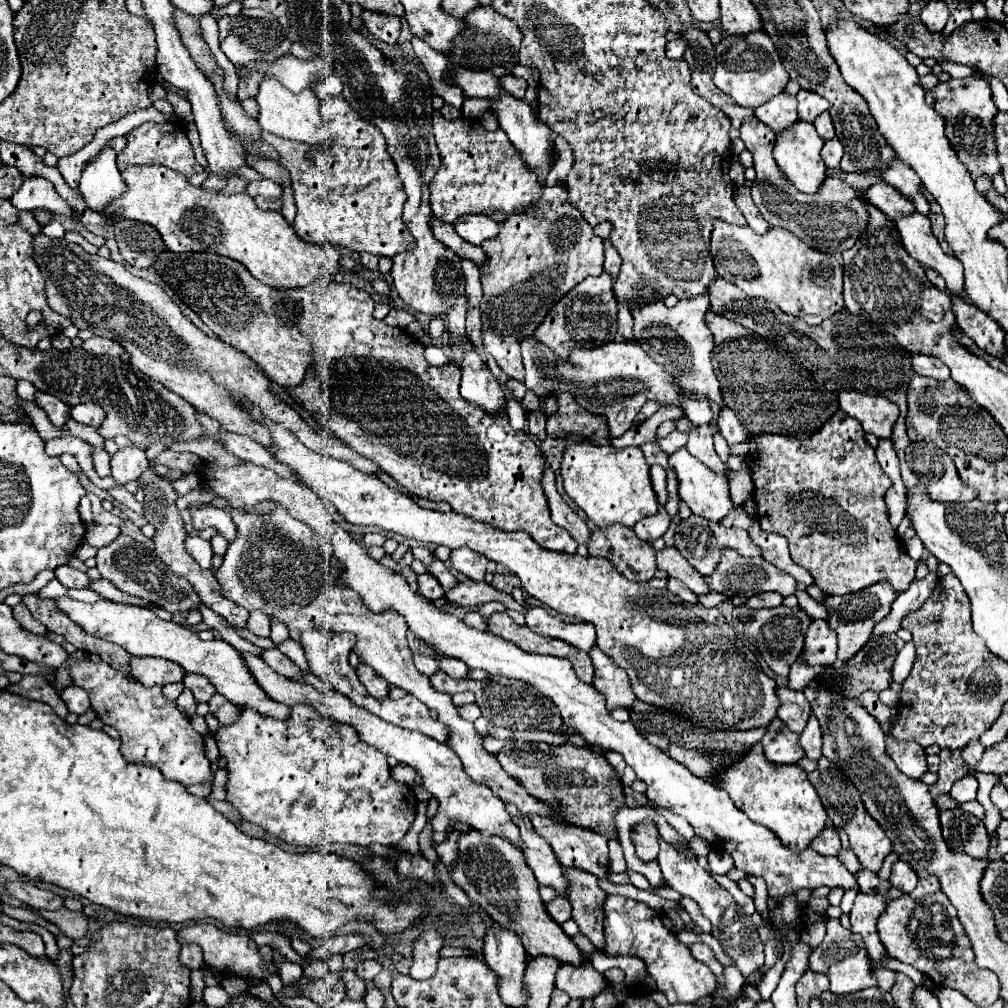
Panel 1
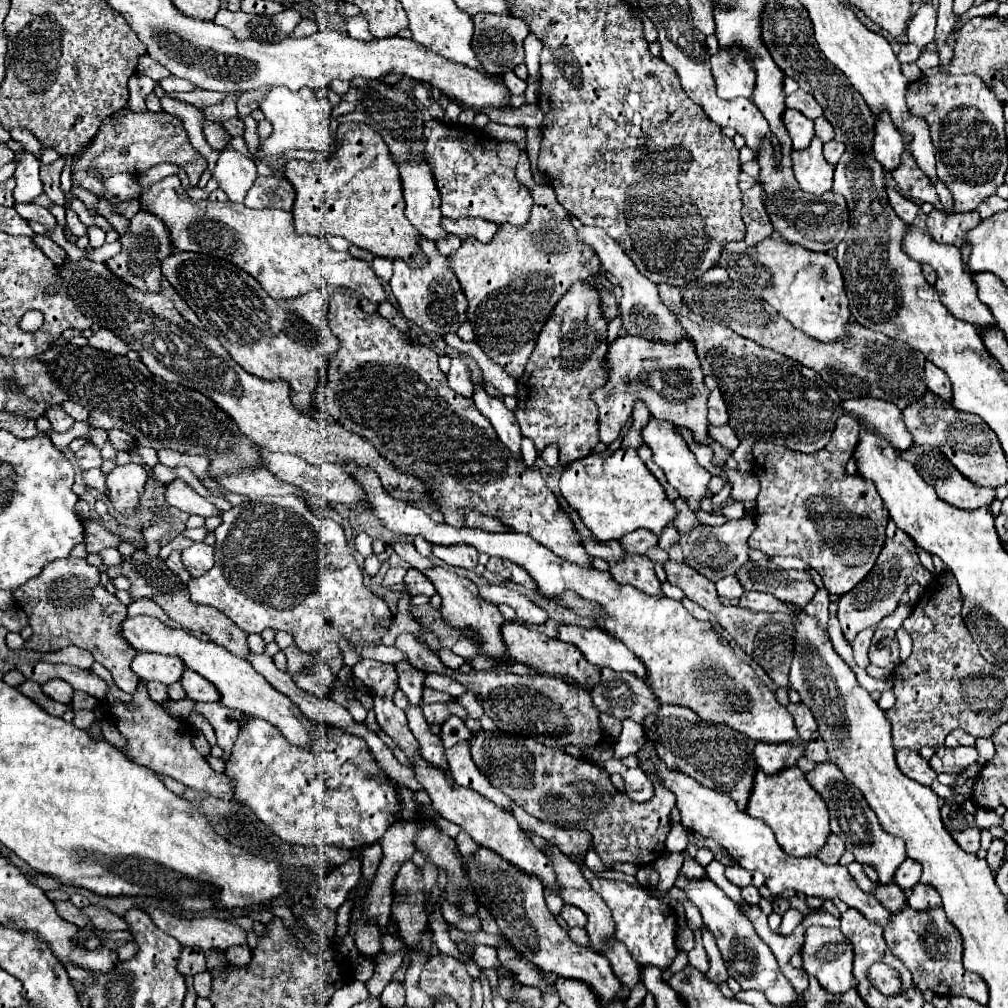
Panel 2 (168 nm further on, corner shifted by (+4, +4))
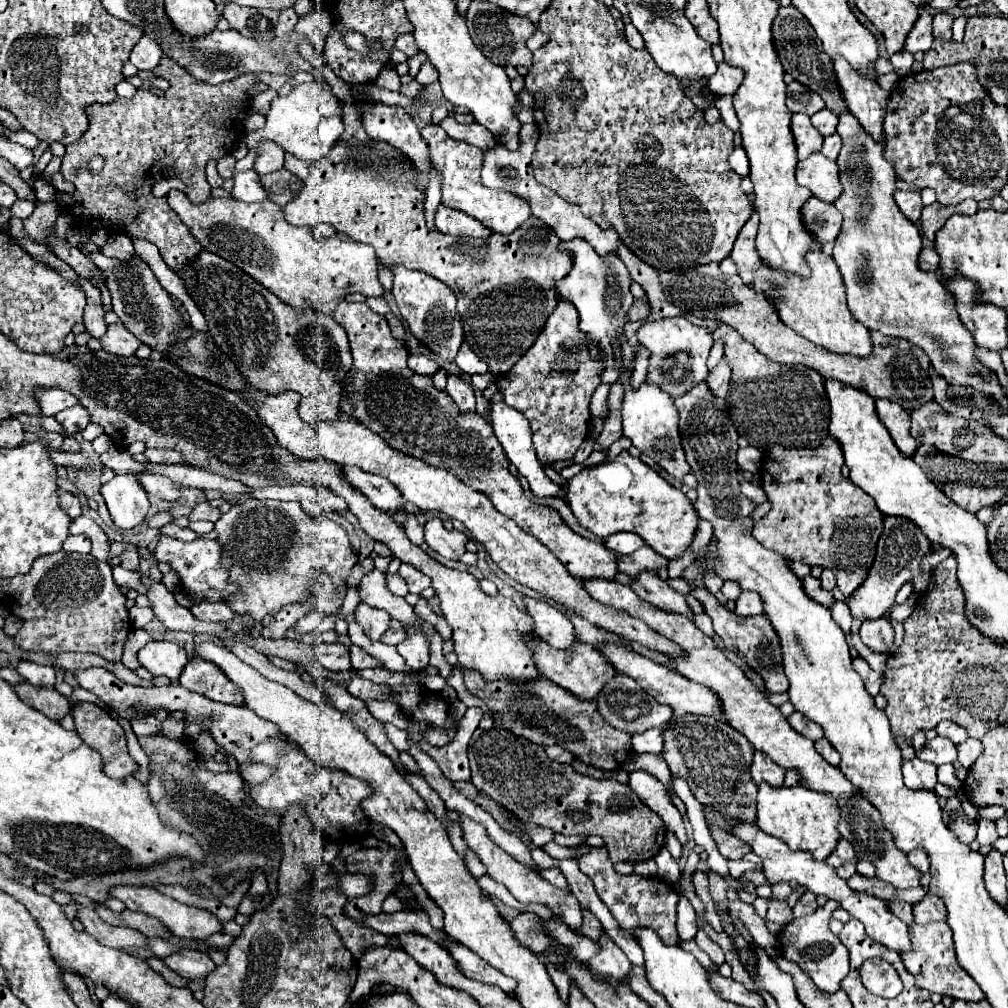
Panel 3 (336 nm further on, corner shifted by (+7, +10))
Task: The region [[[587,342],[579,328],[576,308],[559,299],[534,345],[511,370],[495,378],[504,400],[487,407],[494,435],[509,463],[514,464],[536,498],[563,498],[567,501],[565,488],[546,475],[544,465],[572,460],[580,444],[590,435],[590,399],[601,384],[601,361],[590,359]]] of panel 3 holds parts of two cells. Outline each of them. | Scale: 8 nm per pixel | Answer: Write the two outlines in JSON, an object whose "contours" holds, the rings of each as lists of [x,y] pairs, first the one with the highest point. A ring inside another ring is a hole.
{"contours":[[[[559,299],[534,345],[511,370],[495,378],[496,386],[504,396],[503,402],[527,418],[535,452],[544,465],[572,460],[580,444],[590,435],[590,399],[601,384],[601,361],[590,359],[587,342],[579,328],[576,308]]],[[[503,401],[490,403],[487,408],[492,420],[491,426],[494,435],[504,449],[509,463],[514,464],[522,480],[529,485],[530,490],[532,491],[531,494],[536,498],[563,498],[563,500],[567,501],[565,488],[558,486],[557,483],[553,482],[546,475],[544,464],[537,457],[534,443],[532,441],[532,431],[527,418],[524,417],[524,414],[518,412],[518,410],[514,410],[514,408],[511,408],[510,406],[507,406]]]]}

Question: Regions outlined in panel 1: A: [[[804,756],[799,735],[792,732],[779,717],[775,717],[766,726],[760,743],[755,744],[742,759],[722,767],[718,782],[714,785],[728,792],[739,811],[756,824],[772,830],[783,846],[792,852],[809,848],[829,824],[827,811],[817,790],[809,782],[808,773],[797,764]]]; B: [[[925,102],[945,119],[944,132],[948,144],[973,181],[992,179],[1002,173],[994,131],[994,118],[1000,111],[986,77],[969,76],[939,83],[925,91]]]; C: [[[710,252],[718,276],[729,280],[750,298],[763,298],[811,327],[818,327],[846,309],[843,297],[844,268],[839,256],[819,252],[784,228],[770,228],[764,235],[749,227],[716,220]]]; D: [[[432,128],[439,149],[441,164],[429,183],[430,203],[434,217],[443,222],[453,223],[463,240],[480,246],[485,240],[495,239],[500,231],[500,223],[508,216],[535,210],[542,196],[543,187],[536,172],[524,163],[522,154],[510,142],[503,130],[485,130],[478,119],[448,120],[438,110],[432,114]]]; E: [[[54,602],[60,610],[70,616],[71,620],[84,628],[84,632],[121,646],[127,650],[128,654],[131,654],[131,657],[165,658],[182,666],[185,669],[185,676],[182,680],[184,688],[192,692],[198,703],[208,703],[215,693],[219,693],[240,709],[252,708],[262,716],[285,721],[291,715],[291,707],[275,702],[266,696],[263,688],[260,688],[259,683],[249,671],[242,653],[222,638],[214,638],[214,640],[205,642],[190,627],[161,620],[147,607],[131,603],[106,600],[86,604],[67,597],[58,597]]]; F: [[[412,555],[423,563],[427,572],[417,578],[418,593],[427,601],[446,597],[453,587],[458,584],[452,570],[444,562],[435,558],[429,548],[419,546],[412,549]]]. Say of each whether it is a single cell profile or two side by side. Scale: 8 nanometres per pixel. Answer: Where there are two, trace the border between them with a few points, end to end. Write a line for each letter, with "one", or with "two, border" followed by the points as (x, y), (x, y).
A: two, border (760, 742), (763, 754), (771, 762), (775, 764), (796, 764)
B: one
C: one
D: two, border (454, 223), (461, 215), (472, 213), (482, 213), (492, 217), (499, 223)
E: two, border (185, 673), (194, 672), (203, 675), (216, 692)
F: two, border (427, 573), (430, 573), (438, 581), (445, 593)

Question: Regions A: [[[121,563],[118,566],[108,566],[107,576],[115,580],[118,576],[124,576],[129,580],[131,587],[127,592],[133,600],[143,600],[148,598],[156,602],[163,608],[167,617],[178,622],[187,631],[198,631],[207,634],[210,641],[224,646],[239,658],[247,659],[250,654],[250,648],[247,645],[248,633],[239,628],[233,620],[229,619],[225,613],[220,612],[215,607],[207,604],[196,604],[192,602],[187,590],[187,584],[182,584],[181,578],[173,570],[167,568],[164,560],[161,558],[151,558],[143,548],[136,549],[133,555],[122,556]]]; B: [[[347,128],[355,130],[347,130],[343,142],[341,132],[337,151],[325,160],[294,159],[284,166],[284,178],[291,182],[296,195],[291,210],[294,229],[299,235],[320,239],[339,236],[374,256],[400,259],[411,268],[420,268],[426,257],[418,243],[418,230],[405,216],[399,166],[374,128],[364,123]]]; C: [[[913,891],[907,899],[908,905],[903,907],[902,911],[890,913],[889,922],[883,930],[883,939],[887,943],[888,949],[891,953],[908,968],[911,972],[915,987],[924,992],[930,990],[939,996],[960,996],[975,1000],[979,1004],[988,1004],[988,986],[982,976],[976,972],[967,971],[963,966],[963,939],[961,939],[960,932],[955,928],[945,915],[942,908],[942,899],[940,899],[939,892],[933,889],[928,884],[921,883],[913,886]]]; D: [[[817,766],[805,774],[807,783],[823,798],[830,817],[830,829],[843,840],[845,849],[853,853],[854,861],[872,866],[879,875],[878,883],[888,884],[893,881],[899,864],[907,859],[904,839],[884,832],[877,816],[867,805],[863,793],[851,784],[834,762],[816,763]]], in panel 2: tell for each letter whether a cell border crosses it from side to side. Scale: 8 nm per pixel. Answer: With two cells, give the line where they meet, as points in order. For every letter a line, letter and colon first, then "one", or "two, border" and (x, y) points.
A: one
B: one
C: two, border (908, 905), (915, 910), (926, 910), (932, 906), (941, 907)
D: one

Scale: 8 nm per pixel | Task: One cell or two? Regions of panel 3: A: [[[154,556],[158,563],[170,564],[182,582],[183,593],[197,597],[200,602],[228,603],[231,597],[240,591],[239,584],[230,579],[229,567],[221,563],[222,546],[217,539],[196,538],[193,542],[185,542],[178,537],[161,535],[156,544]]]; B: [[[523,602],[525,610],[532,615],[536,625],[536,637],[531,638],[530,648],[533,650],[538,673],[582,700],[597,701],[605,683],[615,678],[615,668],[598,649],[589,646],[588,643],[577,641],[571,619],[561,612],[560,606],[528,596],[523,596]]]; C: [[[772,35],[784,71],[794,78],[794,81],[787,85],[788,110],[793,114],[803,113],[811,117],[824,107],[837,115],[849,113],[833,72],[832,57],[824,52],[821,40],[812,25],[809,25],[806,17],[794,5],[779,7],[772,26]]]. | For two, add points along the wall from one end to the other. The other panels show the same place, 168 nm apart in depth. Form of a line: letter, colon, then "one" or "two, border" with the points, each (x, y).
A: one
B: two, border (536, 637), (540, 637), (556, 649), (569, 649), (577, 641)
C: two, border (794, 81), (799, 81), (816, 92), (821, 97), (825, 106)

